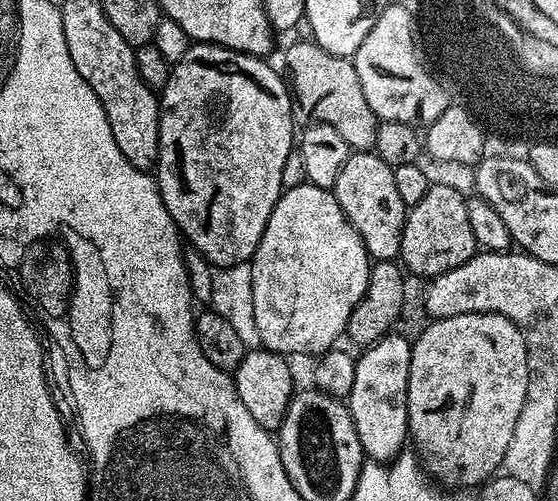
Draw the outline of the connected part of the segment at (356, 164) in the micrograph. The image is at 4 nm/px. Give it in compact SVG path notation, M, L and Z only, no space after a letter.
M373 151L351 152L344 167L340 167L340 175L336 175L336 183L332 192L336 203L340 203L340 211L344 211L348 223L352 223L352 227L356 227L356 231L366 248L366 254L370 258L374 261L393 261L401 254L408 206L396 192L396 179L391 165L384 163L384 159L380 159Z

